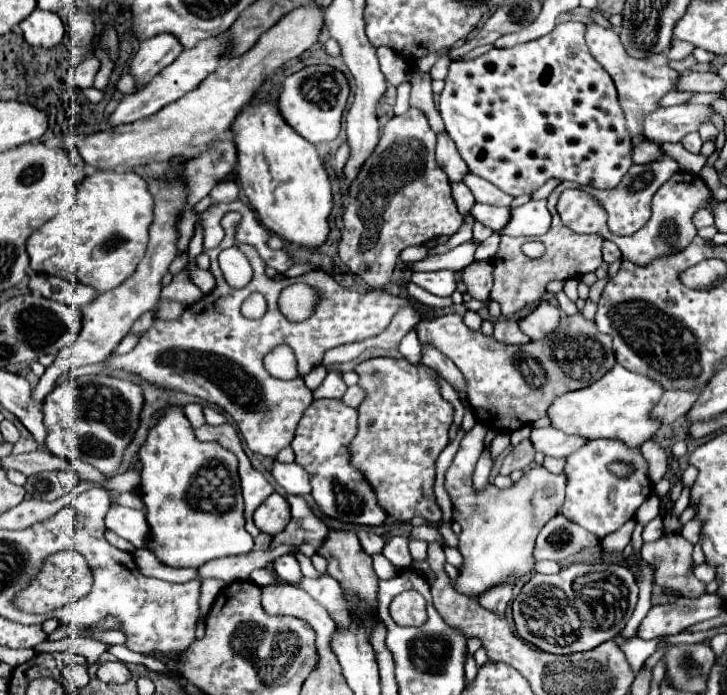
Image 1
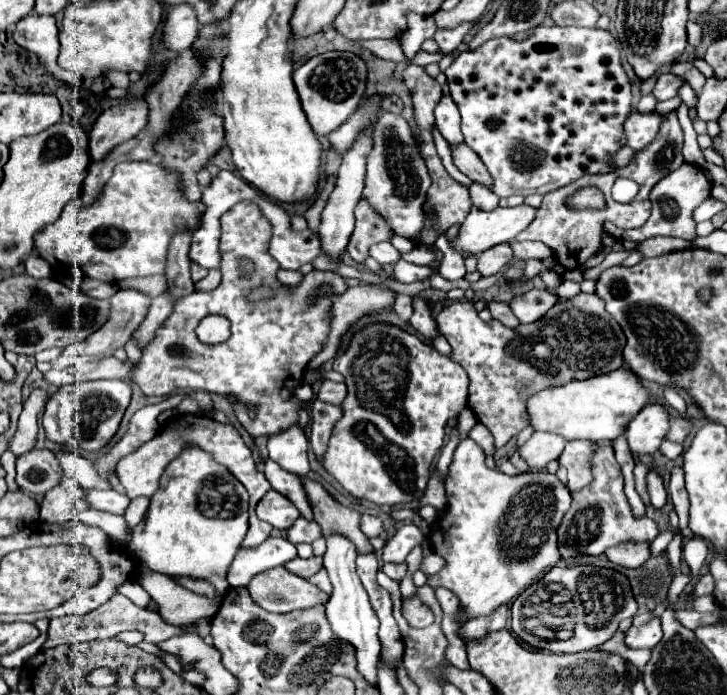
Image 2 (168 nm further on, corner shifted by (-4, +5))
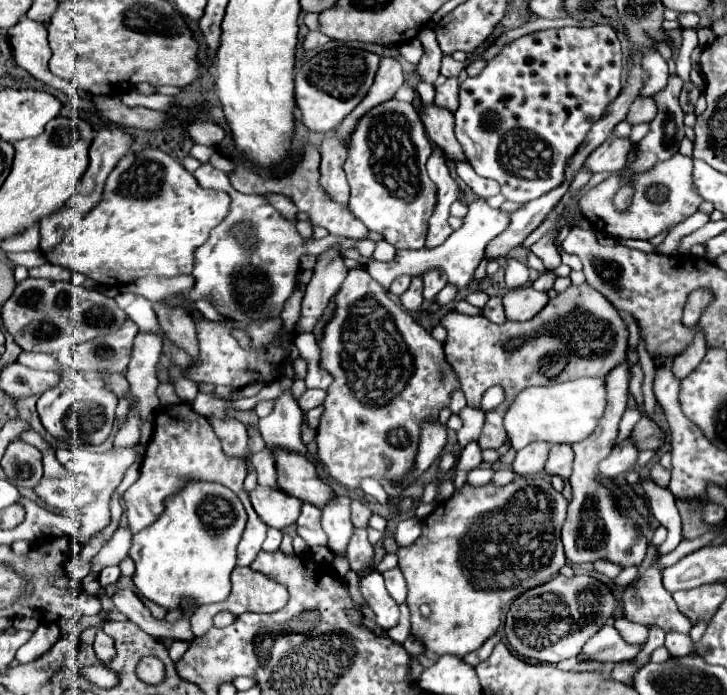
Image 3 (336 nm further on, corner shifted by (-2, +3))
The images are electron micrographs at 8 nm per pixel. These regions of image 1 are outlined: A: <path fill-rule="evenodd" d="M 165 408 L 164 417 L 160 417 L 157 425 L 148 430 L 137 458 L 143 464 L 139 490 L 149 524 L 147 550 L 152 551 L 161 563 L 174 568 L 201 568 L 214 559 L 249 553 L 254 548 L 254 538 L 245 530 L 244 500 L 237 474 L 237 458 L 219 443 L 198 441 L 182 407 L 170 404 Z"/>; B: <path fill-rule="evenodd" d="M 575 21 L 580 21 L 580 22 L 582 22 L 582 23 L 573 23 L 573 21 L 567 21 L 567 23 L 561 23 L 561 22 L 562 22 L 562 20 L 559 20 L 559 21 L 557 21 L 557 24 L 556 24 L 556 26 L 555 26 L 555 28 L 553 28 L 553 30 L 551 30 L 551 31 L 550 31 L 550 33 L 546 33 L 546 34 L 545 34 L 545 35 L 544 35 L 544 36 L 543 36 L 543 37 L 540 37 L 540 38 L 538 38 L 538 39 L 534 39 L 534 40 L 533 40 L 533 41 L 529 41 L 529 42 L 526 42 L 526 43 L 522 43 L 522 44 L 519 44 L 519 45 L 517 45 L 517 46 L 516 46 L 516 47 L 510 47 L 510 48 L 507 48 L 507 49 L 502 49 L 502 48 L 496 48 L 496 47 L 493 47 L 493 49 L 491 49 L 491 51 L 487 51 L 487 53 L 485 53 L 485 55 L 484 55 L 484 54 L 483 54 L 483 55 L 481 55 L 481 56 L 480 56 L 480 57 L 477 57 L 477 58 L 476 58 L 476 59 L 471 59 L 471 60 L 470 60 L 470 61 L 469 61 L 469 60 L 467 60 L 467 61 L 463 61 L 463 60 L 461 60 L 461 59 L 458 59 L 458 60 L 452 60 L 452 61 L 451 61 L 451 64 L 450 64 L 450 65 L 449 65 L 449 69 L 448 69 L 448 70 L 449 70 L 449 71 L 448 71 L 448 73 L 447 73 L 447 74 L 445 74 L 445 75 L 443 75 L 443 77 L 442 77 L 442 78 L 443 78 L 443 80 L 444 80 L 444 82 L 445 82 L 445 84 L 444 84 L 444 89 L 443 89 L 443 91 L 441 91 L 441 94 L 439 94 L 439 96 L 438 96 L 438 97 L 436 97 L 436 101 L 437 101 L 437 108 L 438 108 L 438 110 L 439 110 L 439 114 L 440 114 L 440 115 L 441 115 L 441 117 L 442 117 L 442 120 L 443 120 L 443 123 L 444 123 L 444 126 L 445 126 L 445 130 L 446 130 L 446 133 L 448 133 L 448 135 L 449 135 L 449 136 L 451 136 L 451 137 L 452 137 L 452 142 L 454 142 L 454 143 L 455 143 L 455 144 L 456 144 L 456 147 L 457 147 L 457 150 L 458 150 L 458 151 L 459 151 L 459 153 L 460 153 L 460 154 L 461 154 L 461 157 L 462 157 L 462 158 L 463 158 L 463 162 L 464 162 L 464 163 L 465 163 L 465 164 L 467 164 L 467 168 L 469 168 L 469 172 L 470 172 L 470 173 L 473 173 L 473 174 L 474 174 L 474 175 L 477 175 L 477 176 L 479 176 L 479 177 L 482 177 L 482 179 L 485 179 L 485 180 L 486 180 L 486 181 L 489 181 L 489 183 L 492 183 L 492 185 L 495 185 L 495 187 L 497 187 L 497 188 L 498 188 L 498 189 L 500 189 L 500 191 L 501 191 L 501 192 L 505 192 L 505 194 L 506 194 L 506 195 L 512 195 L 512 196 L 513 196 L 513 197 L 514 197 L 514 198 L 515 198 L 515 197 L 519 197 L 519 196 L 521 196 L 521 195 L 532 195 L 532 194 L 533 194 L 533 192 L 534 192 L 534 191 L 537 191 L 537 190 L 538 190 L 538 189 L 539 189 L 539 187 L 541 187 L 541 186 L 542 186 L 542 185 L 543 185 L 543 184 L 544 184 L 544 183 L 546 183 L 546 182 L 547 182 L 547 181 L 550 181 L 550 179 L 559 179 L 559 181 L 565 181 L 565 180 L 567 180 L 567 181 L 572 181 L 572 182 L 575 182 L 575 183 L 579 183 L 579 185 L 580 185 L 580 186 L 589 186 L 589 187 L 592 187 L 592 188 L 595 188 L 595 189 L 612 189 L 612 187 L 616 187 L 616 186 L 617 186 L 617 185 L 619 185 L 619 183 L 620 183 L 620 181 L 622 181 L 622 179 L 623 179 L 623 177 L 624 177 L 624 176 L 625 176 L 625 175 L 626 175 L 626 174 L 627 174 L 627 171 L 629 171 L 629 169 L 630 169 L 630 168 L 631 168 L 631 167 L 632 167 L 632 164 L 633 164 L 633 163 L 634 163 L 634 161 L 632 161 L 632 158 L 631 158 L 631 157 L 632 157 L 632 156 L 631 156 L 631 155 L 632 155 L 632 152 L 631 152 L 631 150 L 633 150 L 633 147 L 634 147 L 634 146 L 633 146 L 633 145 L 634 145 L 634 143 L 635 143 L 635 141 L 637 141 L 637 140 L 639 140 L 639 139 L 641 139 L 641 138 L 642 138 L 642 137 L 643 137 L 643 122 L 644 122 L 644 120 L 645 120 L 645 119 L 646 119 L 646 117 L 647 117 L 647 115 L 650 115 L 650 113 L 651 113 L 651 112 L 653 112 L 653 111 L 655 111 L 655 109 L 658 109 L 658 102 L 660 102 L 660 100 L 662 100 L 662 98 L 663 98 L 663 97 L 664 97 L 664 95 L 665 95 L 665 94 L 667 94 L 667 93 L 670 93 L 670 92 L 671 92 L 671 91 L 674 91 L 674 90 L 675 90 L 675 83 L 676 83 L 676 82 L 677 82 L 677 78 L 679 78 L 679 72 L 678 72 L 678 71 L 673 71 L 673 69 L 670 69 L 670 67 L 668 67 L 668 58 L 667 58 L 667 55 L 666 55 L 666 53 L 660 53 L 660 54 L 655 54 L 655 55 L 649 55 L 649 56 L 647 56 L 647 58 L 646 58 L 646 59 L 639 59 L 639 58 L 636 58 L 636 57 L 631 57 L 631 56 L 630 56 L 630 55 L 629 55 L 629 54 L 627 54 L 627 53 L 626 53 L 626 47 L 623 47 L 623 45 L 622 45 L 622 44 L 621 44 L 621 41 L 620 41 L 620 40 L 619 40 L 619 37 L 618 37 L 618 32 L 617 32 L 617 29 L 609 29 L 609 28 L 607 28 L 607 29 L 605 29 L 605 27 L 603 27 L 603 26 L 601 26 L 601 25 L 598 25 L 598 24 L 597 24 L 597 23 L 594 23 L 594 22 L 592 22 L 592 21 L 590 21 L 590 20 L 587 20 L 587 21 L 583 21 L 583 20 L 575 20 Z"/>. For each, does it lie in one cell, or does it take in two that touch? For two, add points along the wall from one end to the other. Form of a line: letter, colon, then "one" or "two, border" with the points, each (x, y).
A: one
B: two, border (585, 21), (583, 36), (586, 47), (612, 80), (628, 133), (635, 140)

